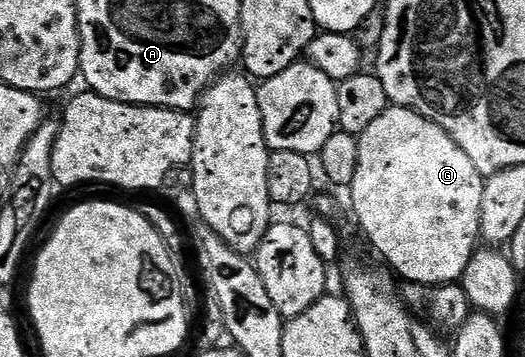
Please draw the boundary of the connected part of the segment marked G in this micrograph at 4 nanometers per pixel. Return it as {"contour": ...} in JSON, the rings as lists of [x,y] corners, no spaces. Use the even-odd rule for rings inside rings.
{"contour":[[[388,106],[381,118],[376,118],[358,138],[357,174],[353,174],[349,189],[351,208],[368,242],[387,259],[386,267],[412,284],[438,286],[462,281],[465,266],[469,266],[469,258],[481,240],[479,223],[485,178],[477,166],[469,162],[465,150],[439,124],[429,122],[429,118],[411,108]]]}

